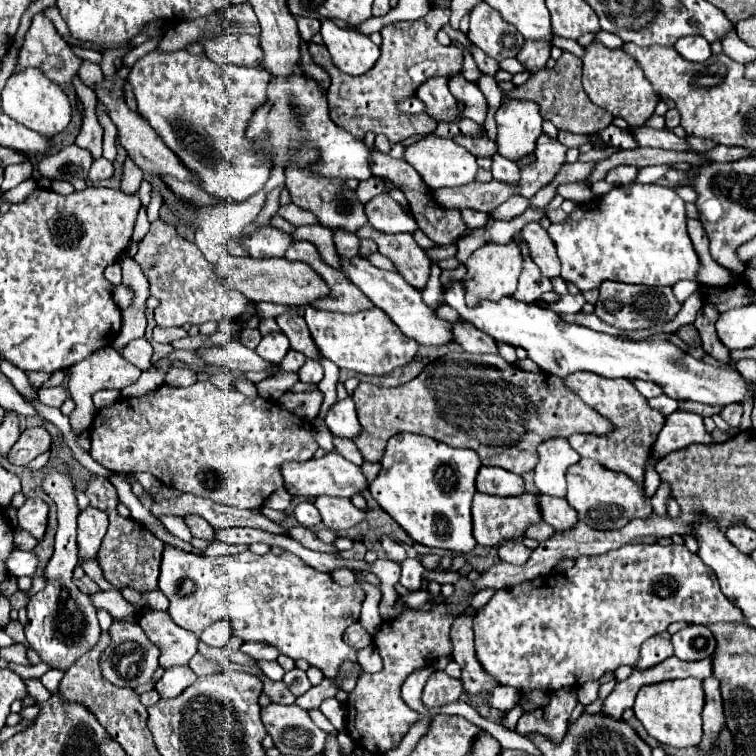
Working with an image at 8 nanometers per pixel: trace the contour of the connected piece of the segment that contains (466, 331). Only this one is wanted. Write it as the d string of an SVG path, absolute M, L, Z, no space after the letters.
M458 322L454 324L454 340L472 354L496 354L498 346L486 332L472 328L472 324Z

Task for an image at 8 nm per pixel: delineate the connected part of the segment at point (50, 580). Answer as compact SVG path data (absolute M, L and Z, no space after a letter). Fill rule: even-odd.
M50 468L44 472L42 490L54 500L58 506L58 532L56 532L56 544L54 554L44 568L46 586L44 590L36 592L26 610L28 610L28 624L24 626L26 640L30 648L40 652L40 658L50 664L52 668L68 670L82 654L92 650L100 638L98 618L96 610L90 604L90 596L82 594L76 584L72 582L72 572L78 566L78 546L76 546L76 516L78 516L78 504L74 494L74 482L68 474Z

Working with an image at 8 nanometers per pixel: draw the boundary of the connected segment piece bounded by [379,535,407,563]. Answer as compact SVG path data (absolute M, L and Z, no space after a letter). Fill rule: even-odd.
M386 535L379 538L379 542L383 549L386 551L390 560L401 563L407 558L406 551L403 545L398 544Z

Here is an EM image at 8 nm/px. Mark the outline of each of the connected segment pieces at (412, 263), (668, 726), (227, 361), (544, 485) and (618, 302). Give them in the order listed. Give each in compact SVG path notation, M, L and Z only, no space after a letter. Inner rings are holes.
M364 224L356 232L356 236L360 240L362 238L374 240L378 244L378 252L394 262L400 276L404 276L404 280L408 284L412 284L414 288L424 290L426 280L430 276L430 264L432 262L428 260L426 252L416 244L412 234L408 234L408 232L384 234L384 232L376 232L370 224Z
M686 678L686 680L668 680L644 686L638 692L632 710L646 728L646 732L660 744L686 748L686 746L698 746L702 740L702 718L700 718L702 708L704 708L702 680Z
M238 340L222 344L222 346L214 346L208 350L200 350L198 356L202 356L208 364L222 364L230 370L256 370L256 372L268 372L268 374L280 374L284 372L280 366L268 364L268 360L260 358L254 350L246 348L244 344L240 344Z
M552 438L538 446L536 486L542 494L566 496L566 470L580 460L566 438Z
M606 280L600 284L600 298L596 302L596 316L612 326L618 326L622 330L640 330L640 328L652 328L652 326L662 326L670 322L676 312L680 310L678 300L672 294L672 288L668 286L634 286L634 284L622 284L622 282L612 282Z

